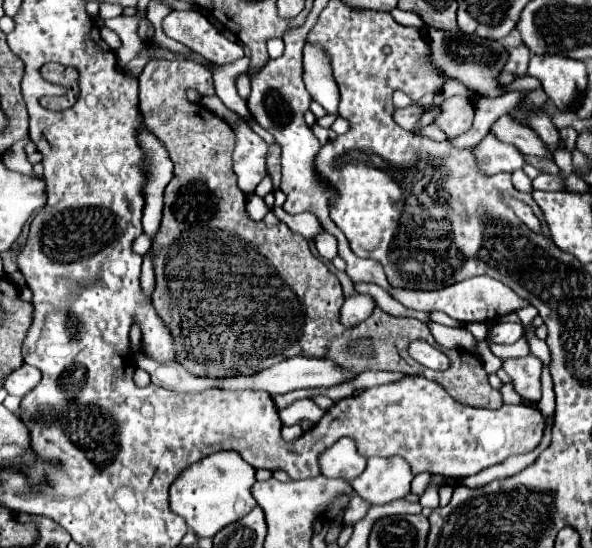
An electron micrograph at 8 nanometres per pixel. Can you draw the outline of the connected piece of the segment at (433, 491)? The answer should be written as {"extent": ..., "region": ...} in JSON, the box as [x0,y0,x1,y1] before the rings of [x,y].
{"extent":[419,475,444,509],"region":[[[431,475],[431,483],[429,485],[429,489],[423,493],[423,497],[419,499],[419,503],[421,503],[421,507],[431,507],[431,509],[435,509],[437,505],[439,505],[439,485],[444,480],[440,475]]]}

